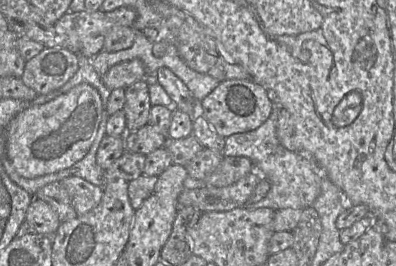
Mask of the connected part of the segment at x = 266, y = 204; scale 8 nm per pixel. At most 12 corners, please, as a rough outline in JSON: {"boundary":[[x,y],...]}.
{"boundary":[[278,105],[258,128],[229,135],[271,185],[249,209],[312,207],[322,173],[276,135]]}

